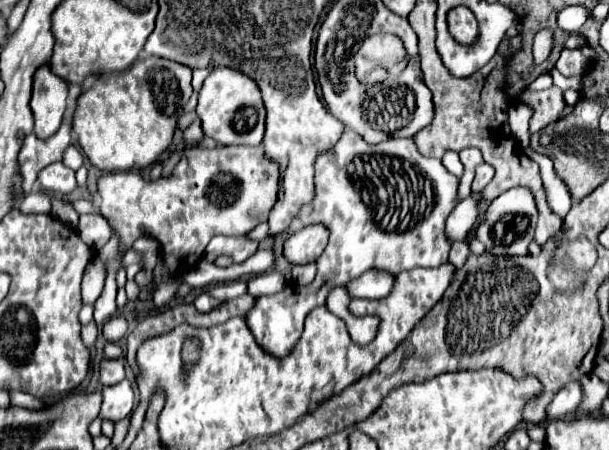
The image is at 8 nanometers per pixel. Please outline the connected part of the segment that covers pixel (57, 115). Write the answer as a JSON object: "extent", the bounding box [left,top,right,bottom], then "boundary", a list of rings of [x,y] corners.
{"extent":[31,62,69,138],"boundary":[[[47,62],[35,72],[31,110],[35,114],[35,134],[39,138],[49,138],[57,132],[67,110],[67,88],[69,84],[55,76]]]}

